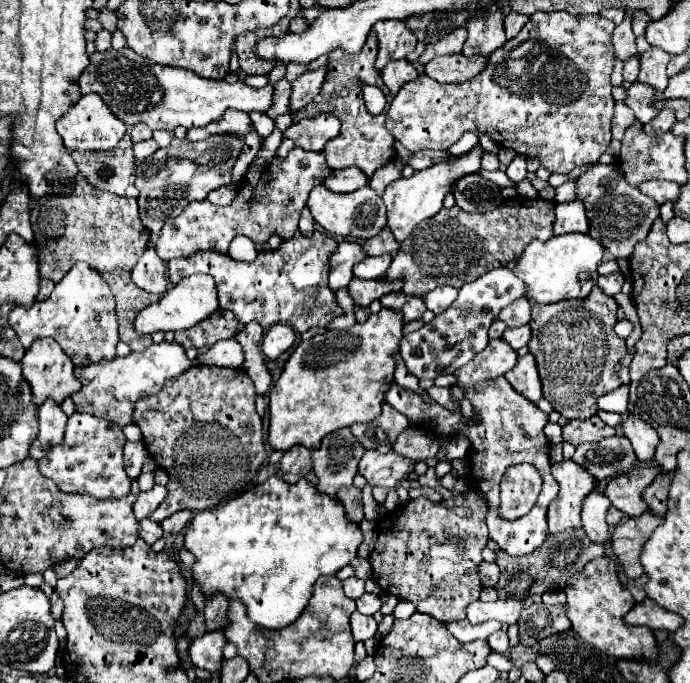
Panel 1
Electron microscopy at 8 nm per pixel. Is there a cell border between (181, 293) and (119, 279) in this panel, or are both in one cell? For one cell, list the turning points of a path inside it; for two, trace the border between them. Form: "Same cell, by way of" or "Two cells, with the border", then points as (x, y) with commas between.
Two cells, with the border (151, 336), (138, 334), (134, 330), (133, 323), (142, 308), (158, 302), (158, 300), (163, 298), (163, 295)

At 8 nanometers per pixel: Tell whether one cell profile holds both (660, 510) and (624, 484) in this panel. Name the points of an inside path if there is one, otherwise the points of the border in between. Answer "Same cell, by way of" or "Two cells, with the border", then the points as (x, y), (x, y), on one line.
Two cells, with the border (647, 510), (648, 505), (642, 498), (644, 488), (651, 484), (654, 478), (661, 473)

